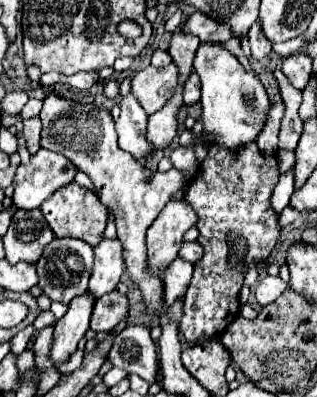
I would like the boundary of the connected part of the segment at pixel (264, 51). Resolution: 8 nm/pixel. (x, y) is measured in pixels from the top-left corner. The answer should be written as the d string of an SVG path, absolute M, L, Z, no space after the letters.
M255 20L255 24L253 24L251 30L249 30L249 42L251 42L251 54L253 54L253 58L257 58L257 60L265 58L265 56L271 52L271 42L269 42L267 36L263 34L259 20Z

